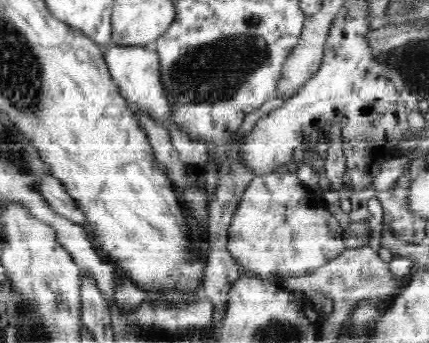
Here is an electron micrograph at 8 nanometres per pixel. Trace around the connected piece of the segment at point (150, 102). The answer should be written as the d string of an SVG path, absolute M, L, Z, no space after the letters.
M114 46L103 55L111 78L119 87L120 93L129 102L138 104L154 121L161 121L164 128L173 123L170 103L167 102L159 77L159 55L154 46Z

